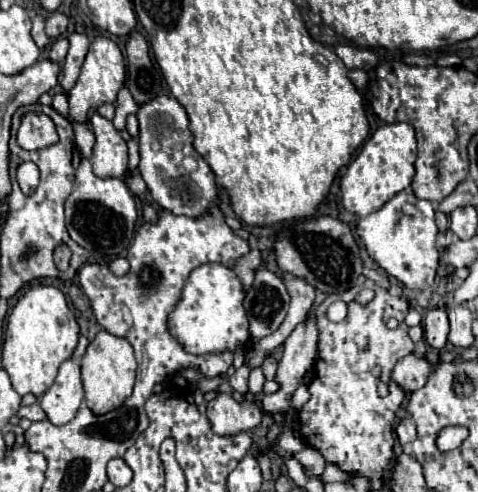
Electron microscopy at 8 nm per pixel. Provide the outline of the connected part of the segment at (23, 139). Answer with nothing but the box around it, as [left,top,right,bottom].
[18,112,58,150]

